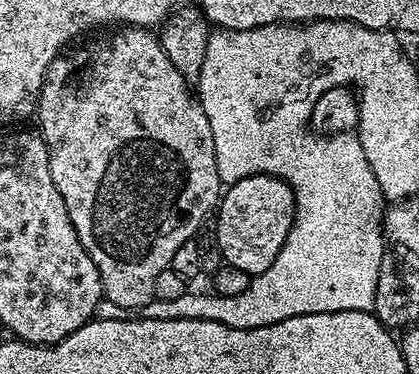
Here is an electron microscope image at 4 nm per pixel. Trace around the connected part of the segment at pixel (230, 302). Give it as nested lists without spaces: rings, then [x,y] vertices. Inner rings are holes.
[[[273,22],[251,30],[218,28],[211,33],[196,83],[196,97],[204,108],[204,116],[208,116],[208,124],[212,124],[212,144],[220,180],[229,184],[253,174],[282,178],[294,193],[294,223],[272,268],[253,275],[244,292],[236,296],[188,292],[180,296],[180,300],[155,300],[142,306],[141,318],[216,320],[237,330],[247,330],[305,314],[373,311],[376,280],[384,253],[382,189],[368,164],[368,156],[364,156],[364,148],[358,137],[336,134],[319,136],[308,129],[313,106],[326,89],[335,86],[334,78],[342,78],[342,74],[370,74],[370,70],[382,62],[378,54],[398,54],[398,44],[385,42],[381,33],[354,32],[358,34],[350,38],[350,30],[352,26],[349,22]]]

